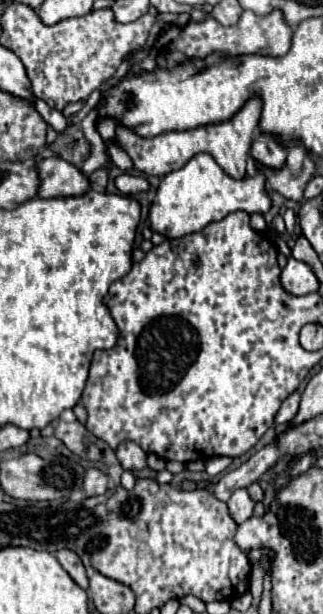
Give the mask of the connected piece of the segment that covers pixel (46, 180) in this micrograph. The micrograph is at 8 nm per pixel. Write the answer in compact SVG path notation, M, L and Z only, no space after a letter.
M47 158L37 162L37 170L41 176L41 198L57 198L57 196L81 196L89 190L89 178L73 164L63 158Z

